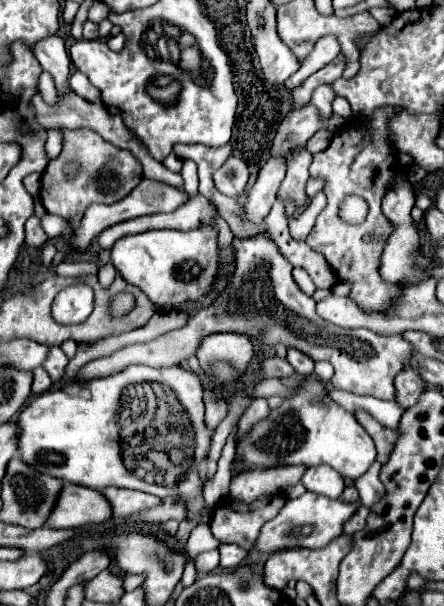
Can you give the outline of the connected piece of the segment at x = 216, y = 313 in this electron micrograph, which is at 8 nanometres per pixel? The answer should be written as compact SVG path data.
M259 232L257 236L243 240L235 238L233 250L235 270L227 288L215 298L213 304L201 308L181 330L167 332L145 344L125 346L113 356L97 358L85 364L79 370L77 378L101 378L107 374L115 374L131 364L149 364L155 368L173 366L193 356L205 336L215 332L237 332L251 336L269 348L285 344L285 348L297 348L299 352L305 352L311 360L331 362L335 374L330 383L337 390L393 400L393 376L397 376L397 372L405 368L405 360L415 352L415 348L407 340L403 340L401 336L379 336L365 328L345 330L321 320L315 314L315 302L295 284L291 276L293 266L285 260L267 232Z

